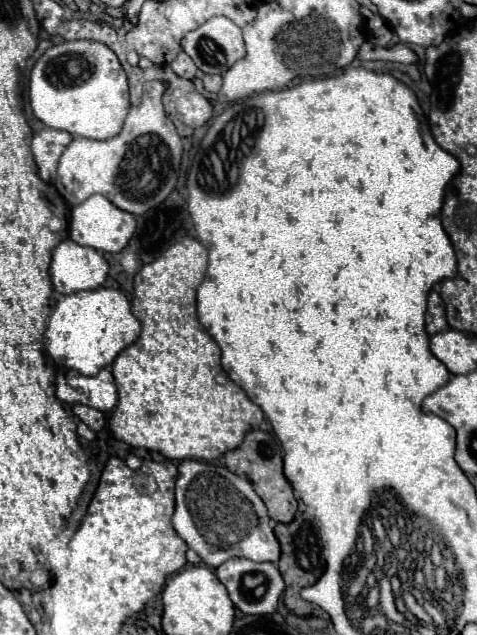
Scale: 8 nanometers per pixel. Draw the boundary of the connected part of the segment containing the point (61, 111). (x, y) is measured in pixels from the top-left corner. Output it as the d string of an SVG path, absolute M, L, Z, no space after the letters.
M73 40L51 46L33 66L29 78L28 96L33 114L49 128L65 130L71 136L83 136L93 140L107 140L121 132L123 120L129 110L129 84L115 52L103 42Z

